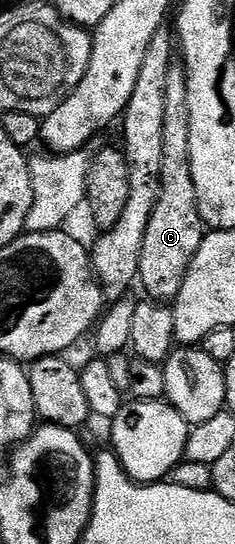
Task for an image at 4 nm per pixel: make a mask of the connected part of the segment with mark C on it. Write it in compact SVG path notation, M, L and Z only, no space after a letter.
M174 59L169 63L167 71L167 91L163 107L163 167L161 168L161 194L157 197L155 211L151 211L151 219L147 223L147 235L143 235L143 251L139 255L139 285L145 288L144 296L158 303L176 301L183 287L183 279L187 279L187 271L191 267L191 259L195 259L195 251L199 251L199 243L203 243L207 226L199 215L197 196L195 195L195 179L191 175L191 111L187 103L187 79L184 64Z

